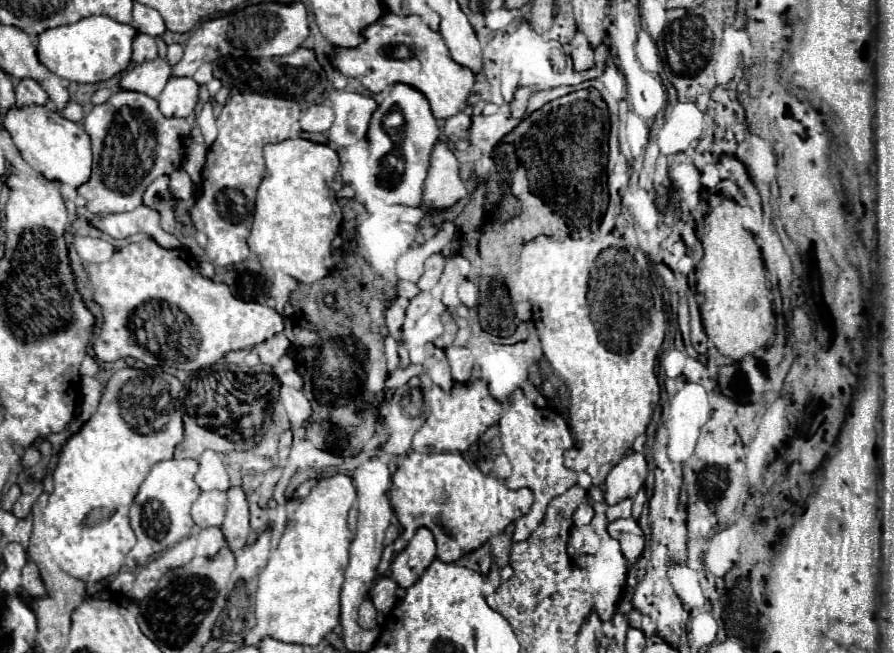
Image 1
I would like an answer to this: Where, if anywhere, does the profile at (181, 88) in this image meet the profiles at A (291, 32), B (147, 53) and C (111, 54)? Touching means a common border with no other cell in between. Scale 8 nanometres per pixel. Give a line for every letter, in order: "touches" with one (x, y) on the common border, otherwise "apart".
A: touches (182, 76)
B: apart
C: apart

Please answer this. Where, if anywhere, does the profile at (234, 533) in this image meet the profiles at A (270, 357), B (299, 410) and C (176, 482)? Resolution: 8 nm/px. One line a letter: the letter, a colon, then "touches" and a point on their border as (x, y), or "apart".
A: apart
B: apart
C: apart

